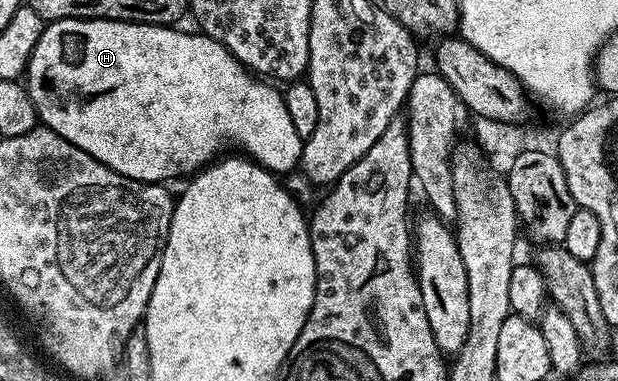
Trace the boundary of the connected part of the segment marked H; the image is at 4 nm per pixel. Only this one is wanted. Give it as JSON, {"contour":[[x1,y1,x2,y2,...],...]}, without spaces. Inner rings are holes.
{"contour":[[131,20,49,21,42,29,24,73,24,87,30,95,30,104,36,110,39,121,56,134,60,134,60,138,72,142,72,146,80,146,80,150,92,154,92,158,96,158,104,166,116,170,121,176,142,180,146,184,170,182,173,176,189,177,191,174,197,174,221,153,218,152,221,148,226,148,229,144,235,144,238,147,235,149,241,150,255,164,267,168,269,172,285,174,295,171,302,159,304,142,300,134,296,134,296,126,292,126,292,118,288,115,288,106,284,106,282,92,274,89,273,83,259,78,249,68,245,68,223,44,216,42,212,37,199,34,197,31,177,32,178,30,177,27,165,24,133,24]]}

